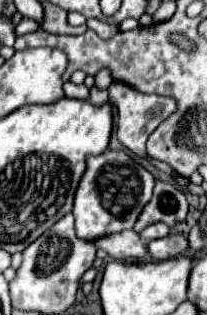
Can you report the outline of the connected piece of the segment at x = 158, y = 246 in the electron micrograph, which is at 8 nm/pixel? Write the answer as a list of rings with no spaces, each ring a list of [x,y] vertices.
[[[167,235],[167,237],[161,237],[161,239],[147,243],[149,255],[157,261],[183,255],[187,251],[187,247],[189,247],[189,241],[185,235]]]

